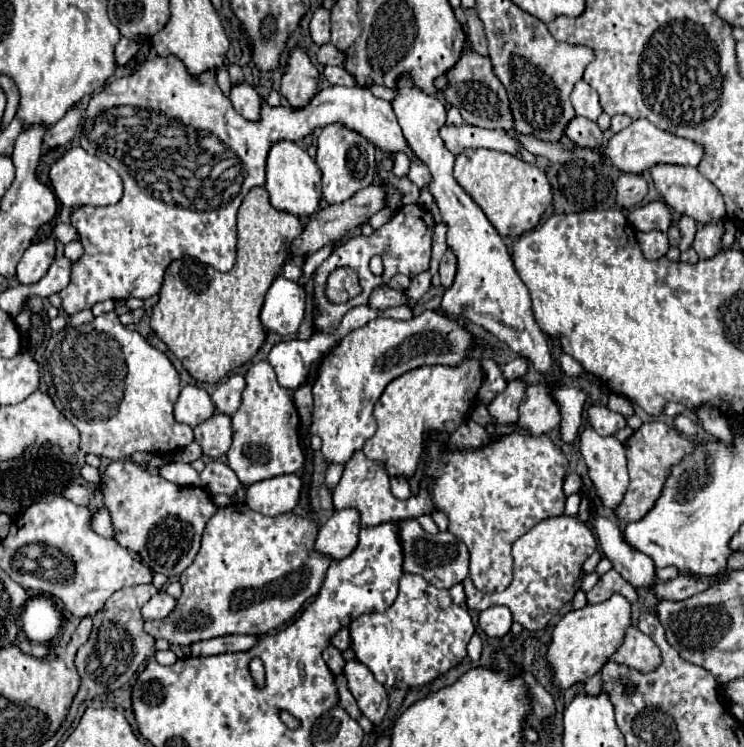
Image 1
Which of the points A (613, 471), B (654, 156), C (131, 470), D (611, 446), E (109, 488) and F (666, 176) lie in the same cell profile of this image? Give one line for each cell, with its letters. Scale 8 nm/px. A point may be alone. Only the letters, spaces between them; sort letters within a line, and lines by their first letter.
A D
B
C E
F

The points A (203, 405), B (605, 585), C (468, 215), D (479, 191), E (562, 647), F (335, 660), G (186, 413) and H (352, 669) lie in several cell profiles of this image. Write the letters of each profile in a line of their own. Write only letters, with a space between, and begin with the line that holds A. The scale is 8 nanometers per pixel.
A G
B
C
D
E
F
H

